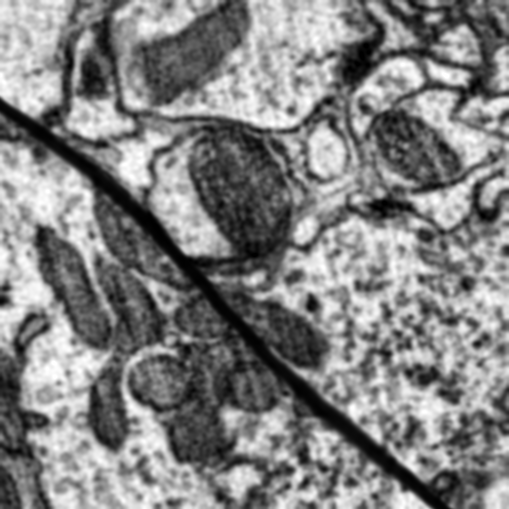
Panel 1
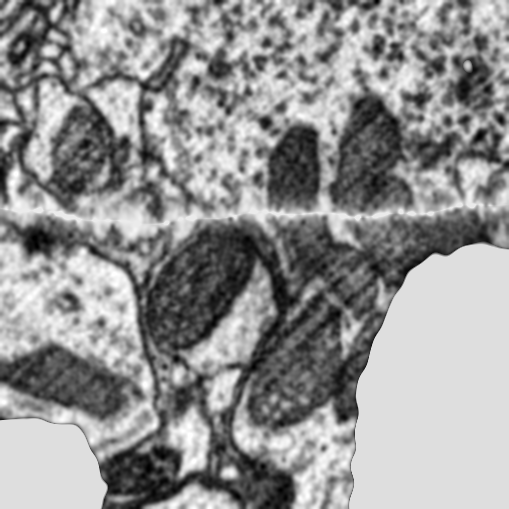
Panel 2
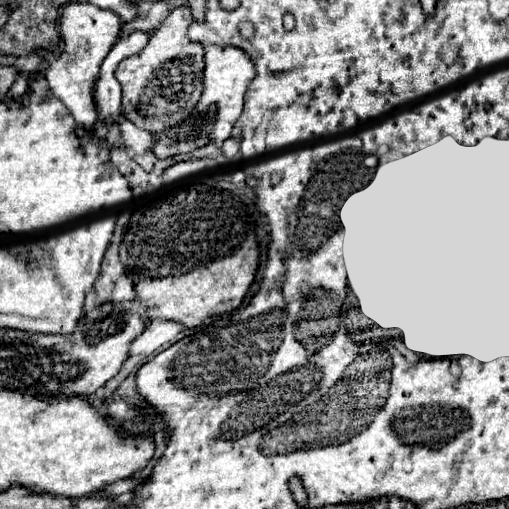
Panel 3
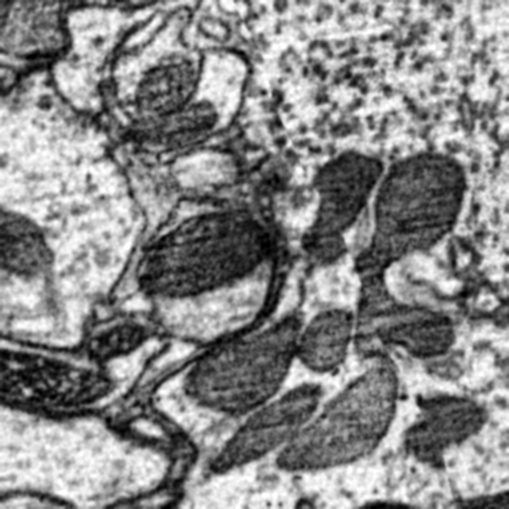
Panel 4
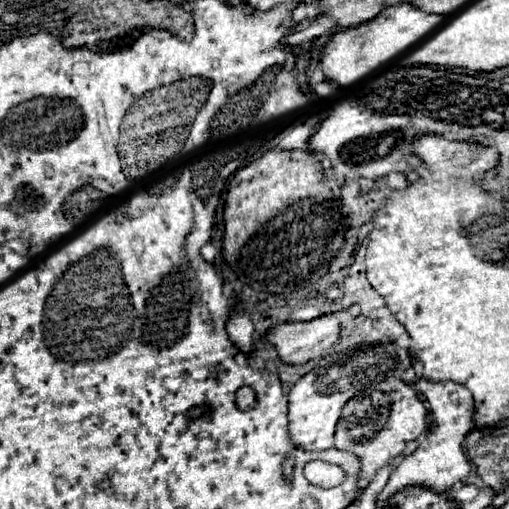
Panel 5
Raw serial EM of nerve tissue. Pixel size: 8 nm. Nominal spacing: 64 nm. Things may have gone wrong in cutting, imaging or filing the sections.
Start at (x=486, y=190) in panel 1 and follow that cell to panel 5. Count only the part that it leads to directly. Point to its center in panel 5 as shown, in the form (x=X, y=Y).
(x=441, y=459)

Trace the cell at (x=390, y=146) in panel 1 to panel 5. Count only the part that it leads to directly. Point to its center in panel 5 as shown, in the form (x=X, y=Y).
(x=377, y=424)

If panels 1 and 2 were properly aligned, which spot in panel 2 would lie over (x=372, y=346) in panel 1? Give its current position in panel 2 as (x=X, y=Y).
(x=270, y=106)

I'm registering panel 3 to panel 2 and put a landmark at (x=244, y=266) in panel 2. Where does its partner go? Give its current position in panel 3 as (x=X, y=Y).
(x=230, y=242)

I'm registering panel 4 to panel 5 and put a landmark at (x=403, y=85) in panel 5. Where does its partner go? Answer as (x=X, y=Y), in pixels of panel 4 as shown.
(x=82, y=396)

